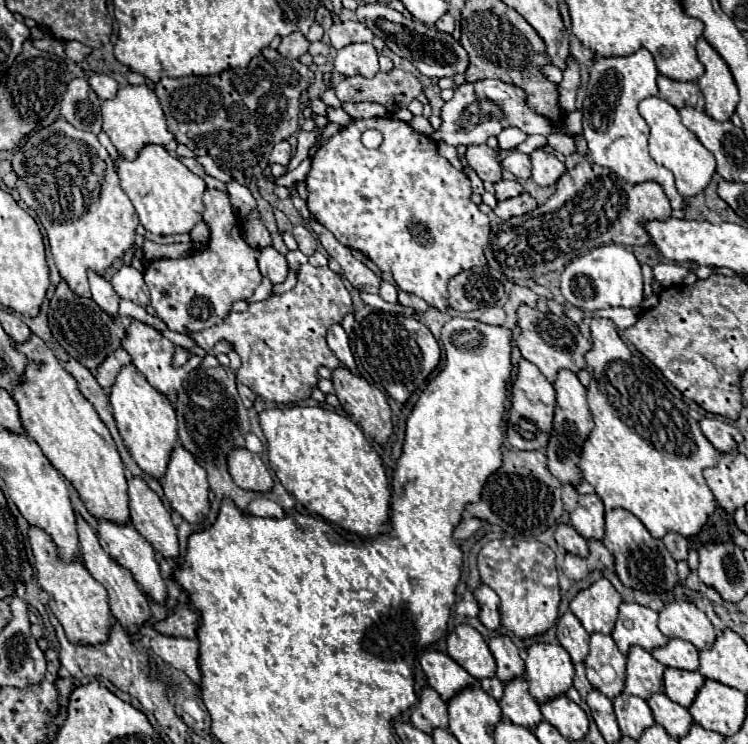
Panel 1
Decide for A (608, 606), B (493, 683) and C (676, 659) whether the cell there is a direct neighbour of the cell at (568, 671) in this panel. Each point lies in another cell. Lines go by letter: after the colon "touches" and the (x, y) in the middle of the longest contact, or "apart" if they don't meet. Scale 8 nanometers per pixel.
A: apart
B: apart
C: apart

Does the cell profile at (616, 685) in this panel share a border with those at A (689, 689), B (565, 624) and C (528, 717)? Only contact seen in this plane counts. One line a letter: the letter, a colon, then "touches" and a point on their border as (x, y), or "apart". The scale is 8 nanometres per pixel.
A: apart
B: touches (589, 647)
C: apart

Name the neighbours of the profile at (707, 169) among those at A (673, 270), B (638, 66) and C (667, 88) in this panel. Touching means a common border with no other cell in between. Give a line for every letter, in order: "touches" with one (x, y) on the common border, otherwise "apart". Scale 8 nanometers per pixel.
A: apart
B: touches (648, 147)
C: touches (668, 102)

